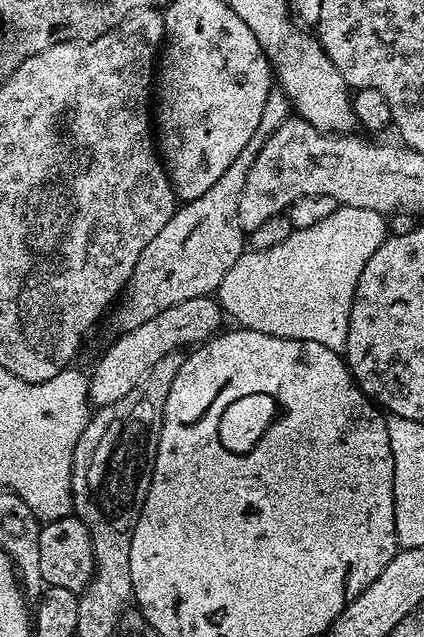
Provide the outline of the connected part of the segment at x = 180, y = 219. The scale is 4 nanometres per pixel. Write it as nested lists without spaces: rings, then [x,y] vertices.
[[[270,87],[267,102],[263,102],[263,118],[259,118],[259,126],[239,158],[227,166],[223,178],[219,178],[207,194],[182,203],[173,213],[171,222],[167,222],[167,226],[163,226],[163,230],[159,230],[159,234],[143,246],[143,254],[139,254],[139,262],[135,262],[135,270],[125,285],[120,301],[121,313],[113,320],[118,333],[143,326],[143,322],[155,318],[155,314],[163,314],[163,310],[171,310],[171,306],[179,306],[179,302],[187,298],[213,296],[216,293],[223,278],[227,278],[227,270],[235,266],[247,248],[247,233],[239,222],[239,198],[243,194],[247,174],[269,135],[283,126],[290,116],[291,105],[285,93],[280,87]]]

